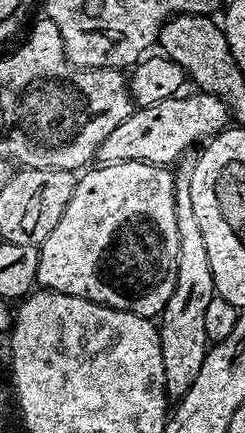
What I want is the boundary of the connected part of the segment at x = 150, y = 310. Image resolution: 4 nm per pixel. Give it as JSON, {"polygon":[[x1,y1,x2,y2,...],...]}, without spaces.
{"polygon":[[107,162,95,167,79,177,60,224,40,244,37,285,157,319,176,288,180,256,174,174,147,162]]}

